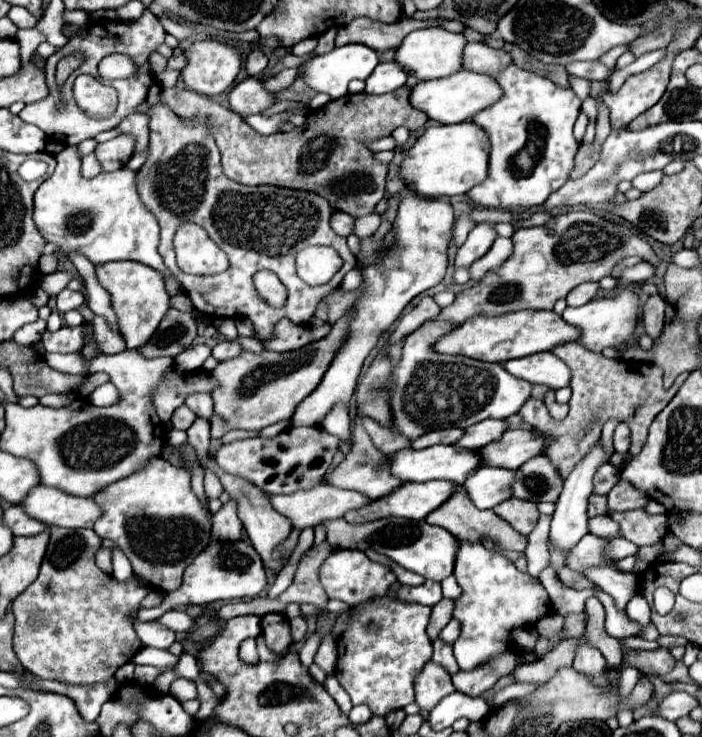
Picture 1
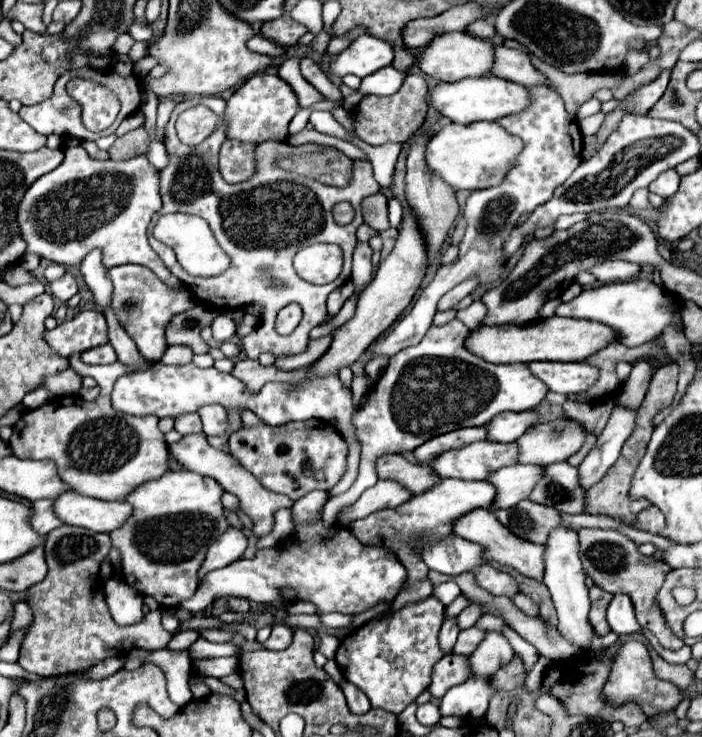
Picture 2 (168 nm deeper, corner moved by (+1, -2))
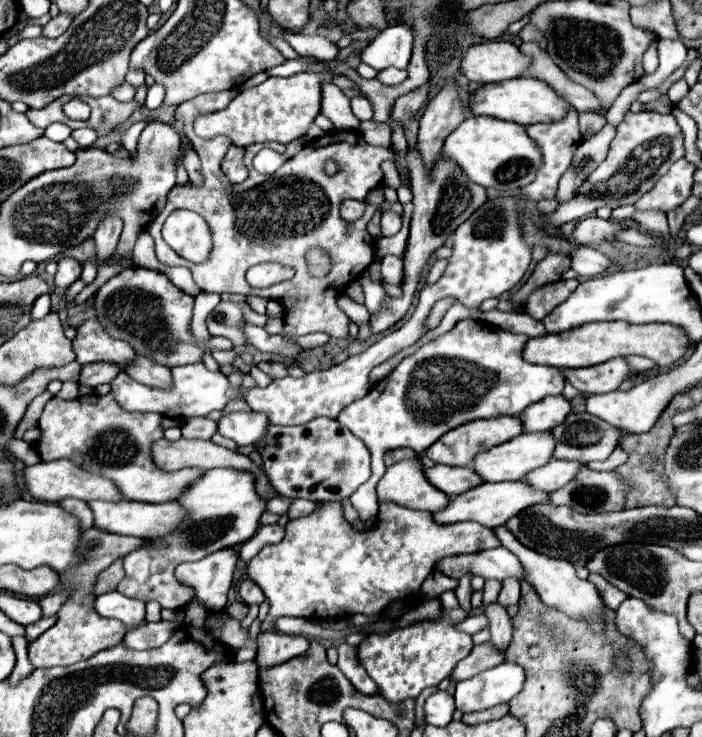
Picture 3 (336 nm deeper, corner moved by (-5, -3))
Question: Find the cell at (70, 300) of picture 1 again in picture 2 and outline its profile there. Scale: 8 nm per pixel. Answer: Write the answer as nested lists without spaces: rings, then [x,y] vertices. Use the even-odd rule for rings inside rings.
[[[66,273],[62,279],[50,283],[50,291],[52,291],[52,295],[54,295],[60,303],[66,303],[66,301],[68,301],[70,297],[74,297],[76,291],[78,291],[76,279],[74,279],[70,273]]]

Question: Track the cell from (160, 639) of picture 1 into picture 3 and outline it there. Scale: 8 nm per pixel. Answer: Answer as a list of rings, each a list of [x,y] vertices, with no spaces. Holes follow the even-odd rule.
[[[116,590],[98,596],[94,600],[94,610],[104,618],[122,620],[130,628],[144,620],[144,604],[134,598],[126,598]]]

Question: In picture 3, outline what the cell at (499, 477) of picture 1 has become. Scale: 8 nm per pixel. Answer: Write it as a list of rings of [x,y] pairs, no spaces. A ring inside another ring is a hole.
[[[550,460],[550,464],[532,470],[524,480],[534,488],[554,492],[570,484],[570,480],[574,480],[574,476],[580,472],[582,466],[584,464],[578,464],[576,460]]]

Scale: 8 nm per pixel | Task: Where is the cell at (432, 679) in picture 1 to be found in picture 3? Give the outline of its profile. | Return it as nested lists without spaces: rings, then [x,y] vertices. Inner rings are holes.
[[[486,642],[486,644],[480,644],[480,646],[474,646],[470,656],[466,656],[464,660],[458,662],[458,666],[454,668],[450,680],[452,682],[460,682],[460,680],[468,680],[488,668],[494,668],[498,664],[502,664],[506,658],[504,658],[504,652],[498,652],[498,648],[494,648],[494,644]]]

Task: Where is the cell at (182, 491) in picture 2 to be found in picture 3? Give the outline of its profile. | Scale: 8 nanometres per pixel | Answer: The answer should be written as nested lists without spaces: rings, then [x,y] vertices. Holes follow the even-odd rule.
[[[232,468],[208,470],[200,480],[186,488],[178,502],[188,510],[188,520],[184,520],[182,528],[166,538],[152,540],[150,546],[134,550],[124,558],[124,578],[116,588],[124,596],[142,602],[156,600],[162,608],[170,610],[184,608],[194,598],[194,590],[174,578],[174,568],[182,562],[202,560],[216,550],[242,544],[252,538],[266,506],[262,496],[256,492],[254,474]]]

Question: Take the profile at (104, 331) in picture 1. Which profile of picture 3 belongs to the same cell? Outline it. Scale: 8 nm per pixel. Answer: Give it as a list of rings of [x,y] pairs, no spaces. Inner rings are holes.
[[[86,364],[80,372],[78,382],[90,388],[96,388],[100,384],[110,384],[114,380],[114,376],[120,372],[120,368],[116,368],[114,364]]]

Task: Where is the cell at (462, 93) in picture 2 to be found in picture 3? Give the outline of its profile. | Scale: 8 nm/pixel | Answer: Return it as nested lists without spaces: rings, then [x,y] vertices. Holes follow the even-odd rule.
[[[522,76],[522,78],[498,82],[498,84],[482,86],[480,90],[476,90],[472,94],[470,108],[478,116],[494,116],[498,120],[510,120],[510,122],[528,126],[534,122],[554,122],[554,120],[566,118],[570,104],[566,100],[562,100],[562,96],[558,96],[554,92],[554,88],[550,88],[546,82],[542,82],[538,78]]]

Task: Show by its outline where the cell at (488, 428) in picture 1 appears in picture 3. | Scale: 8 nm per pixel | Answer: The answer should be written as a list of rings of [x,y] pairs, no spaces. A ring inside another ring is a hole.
[[[546,396],[546,400],[540,400],[538,404],[526,408],[520,418],[526,432],[544,432],[562,424],[562,420],[566,420],[570,414],[570,408],[570,400],[564,396]]]

